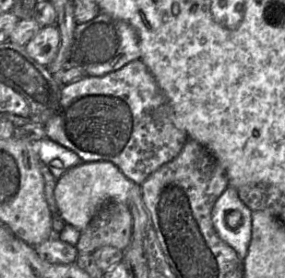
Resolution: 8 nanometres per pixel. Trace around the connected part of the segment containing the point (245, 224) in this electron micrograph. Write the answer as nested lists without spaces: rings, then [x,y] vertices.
[[[229,186],[217,199],[212,210],[212,223],[218,236],[232,247],[243,261],[252,236],[252,211],[242,202],[238,190]]]

